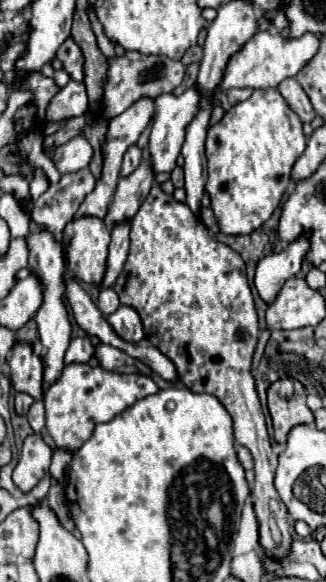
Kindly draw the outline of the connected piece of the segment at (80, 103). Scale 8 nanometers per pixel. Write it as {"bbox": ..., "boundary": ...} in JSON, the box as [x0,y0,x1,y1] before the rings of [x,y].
{"bbox":[47,80,87,120],"boundary":[[[71,80],[61,92],[51,100],[47,108],[47,120],[65,120],[81,116],[87,110],[87,90],[83,82]]]}

